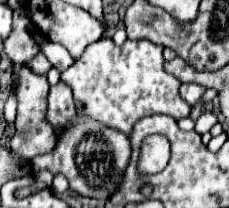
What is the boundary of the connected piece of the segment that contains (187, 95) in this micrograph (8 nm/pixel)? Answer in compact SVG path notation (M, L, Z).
M194 83L180 87L180 95L182 95L182 99L184 99L188 105L196 105L196 103L200 101L200 97L204 95L204 91L206 91L204 87L194 85Z

